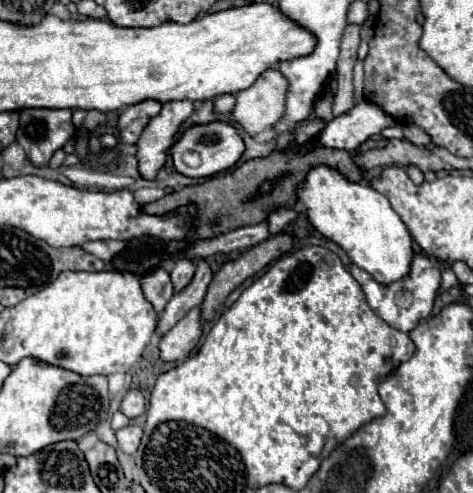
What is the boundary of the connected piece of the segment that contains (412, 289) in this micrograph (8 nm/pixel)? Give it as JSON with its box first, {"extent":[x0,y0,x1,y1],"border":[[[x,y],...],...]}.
{"extent":[348,253,442,333],"border":[[[414,253],[408,275],[404,275],[402,279],[398,279],[398,281],[394,281],[390,285],[378,283],[370,273],[356,267],[354,263],[348,267],[348,271],[362,285],[362,289],[366,293],[366,299],[368,299],[368,305],[374,309],[374,313],[378,317],[382,317],[390,327],[394,327],[398,331],[404,331],[404,333],[412,331],[418,325],[420,319],[424,319],[424,317],[428,317],[432,313],[434,299],[436,299],[436,295],[440,291],[440,285],[442,285],[440,265],[436,261],[432,261],[430,257],[422,255],[422,253]]]}

